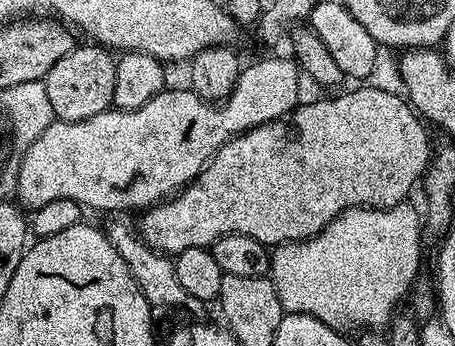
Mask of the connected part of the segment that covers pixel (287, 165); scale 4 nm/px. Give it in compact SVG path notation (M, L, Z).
M369 85L358 86L358 91L342 90L337 93L342 95L334 99L302 102L285 118L267 121L226 141L180 193L140 212L139 234L146 245L176 257L183 249L212 248L219 237L231 233L255 237L255 241L266 245L297 243L317 235L352 207L388 209L406 202L413 186L422 182L429 168L434 144L429 144L429 131L422 116L400 94L365 86Z

